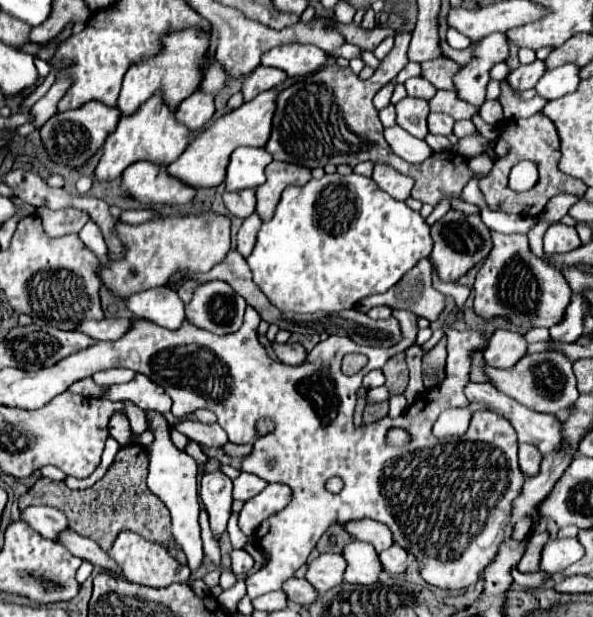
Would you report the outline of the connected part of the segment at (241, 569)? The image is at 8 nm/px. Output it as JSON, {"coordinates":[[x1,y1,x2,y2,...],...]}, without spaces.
{"coordinates":[[233,549,231,551,231,571,235,575,245,575,253,567,253,559,245,549]]}

